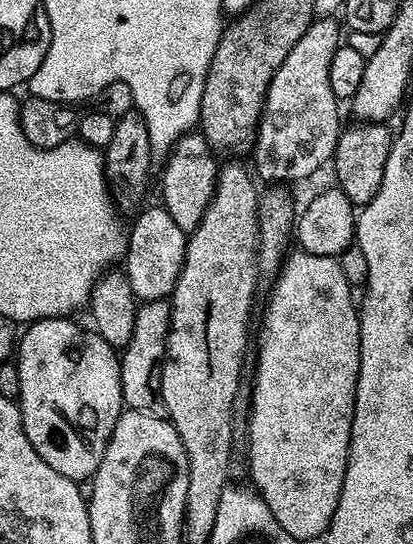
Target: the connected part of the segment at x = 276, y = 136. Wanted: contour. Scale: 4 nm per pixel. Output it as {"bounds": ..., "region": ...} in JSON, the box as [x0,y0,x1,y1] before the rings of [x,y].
{"bounds":[252,19,344,181],"region":[[[314,19],[308,30],[304,30],[300,42],[288,50],[288,58],[280,62],[280,70],[272,74],[252,145],[253,171],[259,181],[306,180],[317,168],[331,163],[338,133],[344,127],[343,121],[338,121],[340,102],[336,94],[332,94],[332,81],[328,78],[332,54],[336,54],[340,46],[336,20]]]}

